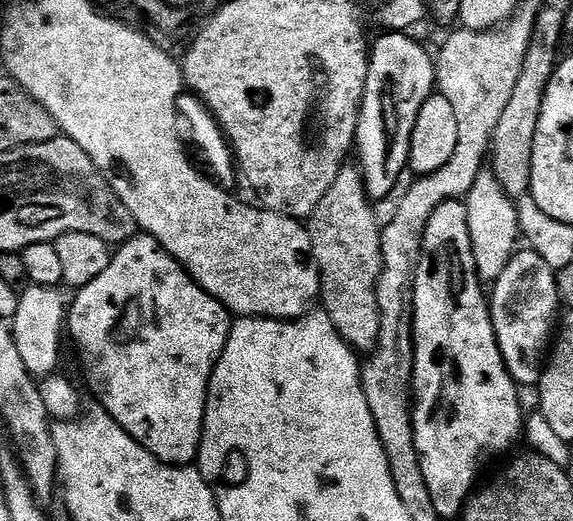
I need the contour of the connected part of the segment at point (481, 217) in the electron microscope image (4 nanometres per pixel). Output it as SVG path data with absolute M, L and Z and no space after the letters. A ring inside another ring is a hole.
M490 169L480 172L478 181L474 181L474 185L468 191L466 202L476 272L481 283L494 285L498 281L498 277L502 277L506 265L516 254L518 244L522 239L516 203L504 192L502 185L498 185L498 177L494 177L494 173Z

